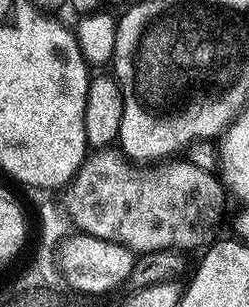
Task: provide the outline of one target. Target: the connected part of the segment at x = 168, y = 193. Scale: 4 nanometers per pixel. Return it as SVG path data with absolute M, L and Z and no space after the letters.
M114 146L93 149L73 178L65 185L62 210L71 225L81 233L96 236L97 239L120 243L134 253L148 251L179 250L187 252L192 248L205 247L213 241L216 228L222 218L226 198L225 186L221 179L207 168L187 159L167 159L163 164L144 164L135 162L121 149Z

